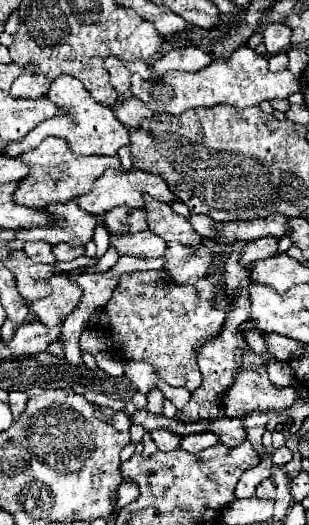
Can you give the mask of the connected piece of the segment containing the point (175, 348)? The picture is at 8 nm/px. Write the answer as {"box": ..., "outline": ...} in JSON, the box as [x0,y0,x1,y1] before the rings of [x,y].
{"box":[104,271,226,391],"outline":[[[132,271],[120,277],[110,301],[104,311],[108,315],[108,325],[104,331],[112,339],[112,353],[120,357],[120,361],[142,361],[154,367],[162,381],[172,387],[186,387],[194,391],[202,383],[202,373],[196,363],[196,355],[200,347],[216,339],[222,331],[226,311],[218,307],[218,299],[222,299],[222,291],[218,291],[218,279],[214,275],[202,277],[196,285],[180,285],[172,279],[166,279],[166,271]]]}

